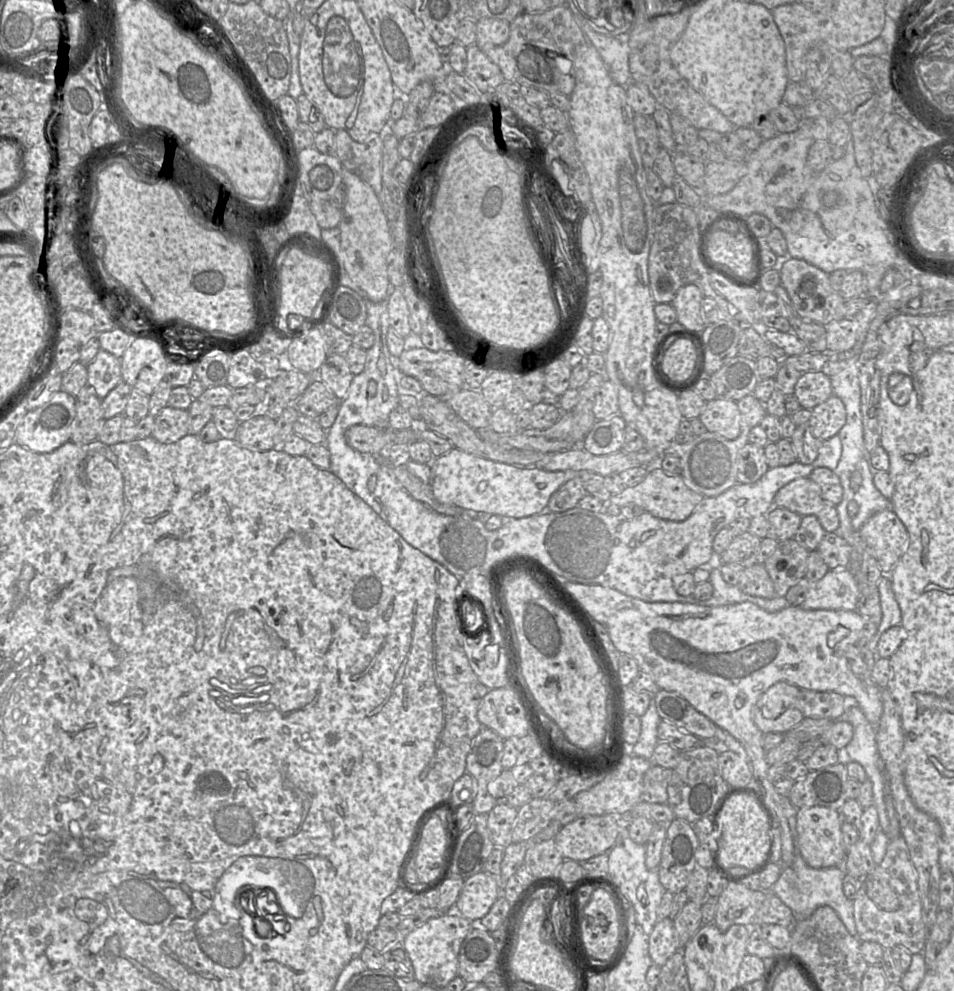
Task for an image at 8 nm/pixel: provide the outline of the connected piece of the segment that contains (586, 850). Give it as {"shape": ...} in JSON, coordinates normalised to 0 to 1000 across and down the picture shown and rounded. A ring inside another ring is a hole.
{"shape":[[[651,822],[607,823],[589,834],[581,845],[583,855],[592,867],[612,870],[637,859],[652,843],[656,827]]]}

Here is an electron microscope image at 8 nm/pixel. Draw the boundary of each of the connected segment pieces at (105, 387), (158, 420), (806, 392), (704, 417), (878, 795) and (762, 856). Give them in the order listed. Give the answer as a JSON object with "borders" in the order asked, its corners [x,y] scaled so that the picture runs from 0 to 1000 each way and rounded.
{"borders":[[[[108,352],[91,368],[91,375],[91,387],[100,393],[105,403],[109,403],[128,384],[126,361]]],[[[173,410],[162,420],[159,441],[169,447],[182,447],[199,437],[197,414]]],[[[862,374],[842,376],[831,400],[842,413],[851,414],[873,399],[871,381]]],[[[761,403],[743,405],[733,420],[733,424],[742,436],[769,444],[777,437],[777,422],[773,406]]],[[[895,709],[889,711],[882,726],[892,730],[895,735],[893,747],[883,758],[885,767],[900,770],[909,780],[914,791],[922,838],[929,842],[934,829],[929,817],[926,770],[919,756],[917,732],[909,727]]],[[[771,801],[749,826],[753,835],[754,870],[765,878],[776,875],[798,876],[808,865],[809,828],[799,810],[787,803]]]]}

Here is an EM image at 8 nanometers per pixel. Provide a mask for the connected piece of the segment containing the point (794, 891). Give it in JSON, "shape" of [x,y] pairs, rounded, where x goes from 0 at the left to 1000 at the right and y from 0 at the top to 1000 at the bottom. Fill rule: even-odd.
{"shape":[[[834,855],[834,865],[829,873],[822,874],[816,888],[808,896],[808,900],[814,903],[828,917],[831,919],[836,926],[845,926],[849,924],[852,919],[860,914],[869,914],[872,916],[890,941],[894,945],[898,945],[897,933],[894,925],[894,909],[888,906],[884,900],[884,891],[888,884],[888,881],[884,874],[873,874],[869,876],[852,876],[848,874],[843,867],[835,861]]]}

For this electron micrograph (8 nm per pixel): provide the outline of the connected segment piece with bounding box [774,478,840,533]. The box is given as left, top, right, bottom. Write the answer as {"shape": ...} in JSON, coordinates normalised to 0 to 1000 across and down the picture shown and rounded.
{"shape":[[[838,482],[820,491],[812,499],[811,511],[856,522],[866,538],[875,538],[879,532],[876,511],[863,503],[860,490],[849,482]]]}

